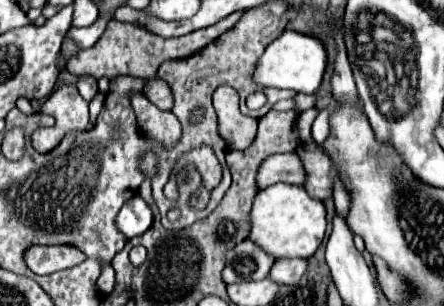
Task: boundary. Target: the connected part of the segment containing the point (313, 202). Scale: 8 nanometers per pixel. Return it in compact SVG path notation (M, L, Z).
M272 184L256 194L250 212L250 240L274 258L310 258L324 240L326 232L326 206L322 200L312 198L304 186Z

